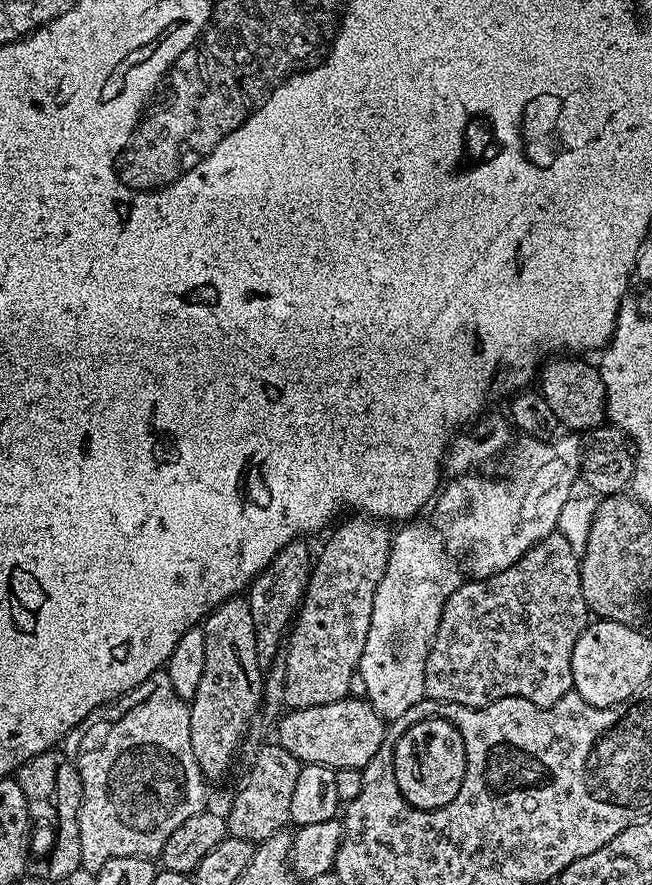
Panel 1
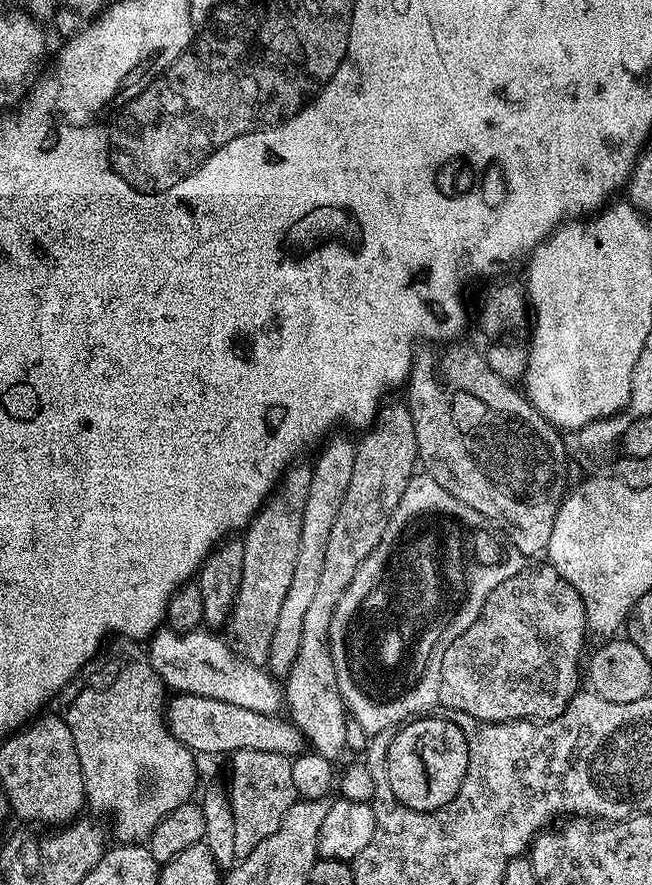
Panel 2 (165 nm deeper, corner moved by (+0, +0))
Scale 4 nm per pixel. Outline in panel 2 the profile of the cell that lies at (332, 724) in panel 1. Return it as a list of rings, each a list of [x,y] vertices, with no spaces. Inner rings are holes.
[[[189,692],[173,695],[167,701],[166,719],[170,734],[174,734],[174,738],[178,738],[178,742],[185,744],[194,754],[205,752],[208,756],[220,756],[223,752],[231,754],[238,750],[270,750],[291,758],[306,744],[300,729],[287,719],[280,720],[279,715],[258,714],[218,698],[195,696]]]

